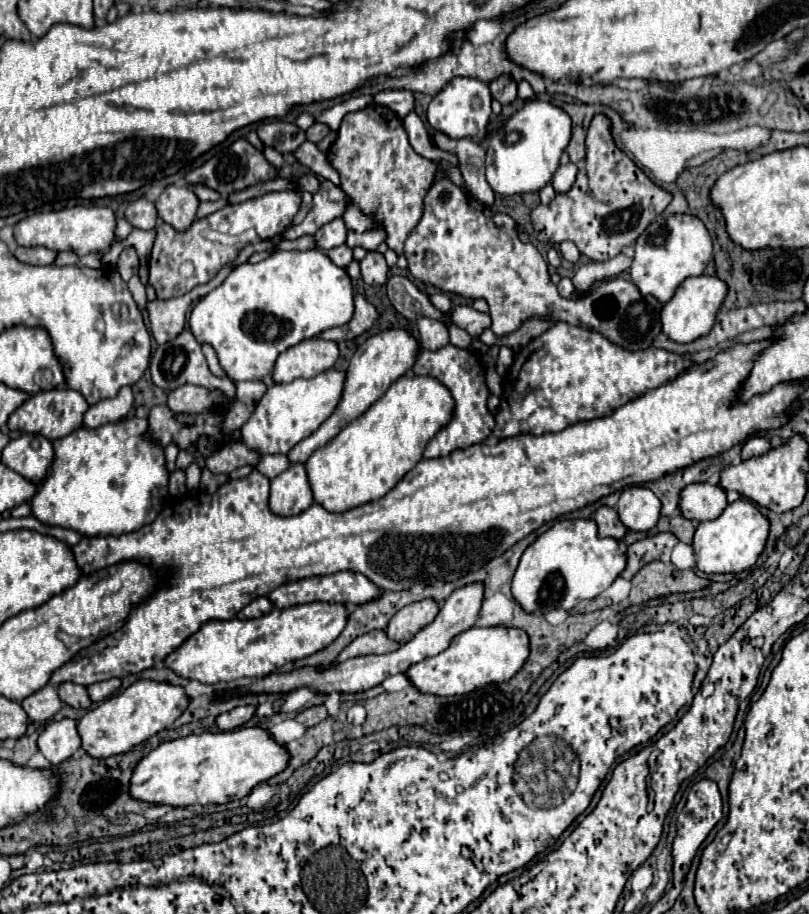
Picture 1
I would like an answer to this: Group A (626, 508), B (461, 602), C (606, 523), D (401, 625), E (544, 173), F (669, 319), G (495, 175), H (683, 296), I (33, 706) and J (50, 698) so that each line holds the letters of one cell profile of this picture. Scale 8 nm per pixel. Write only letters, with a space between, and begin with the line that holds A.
A
B
C
D
E G
F H
I J

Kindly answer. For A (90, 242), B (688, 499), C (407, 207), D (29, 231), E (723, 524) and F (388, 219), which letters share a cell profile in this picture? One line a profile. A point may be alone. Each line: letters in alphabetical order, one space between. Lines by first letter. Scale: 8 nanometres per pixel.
A D
B
C F
E

